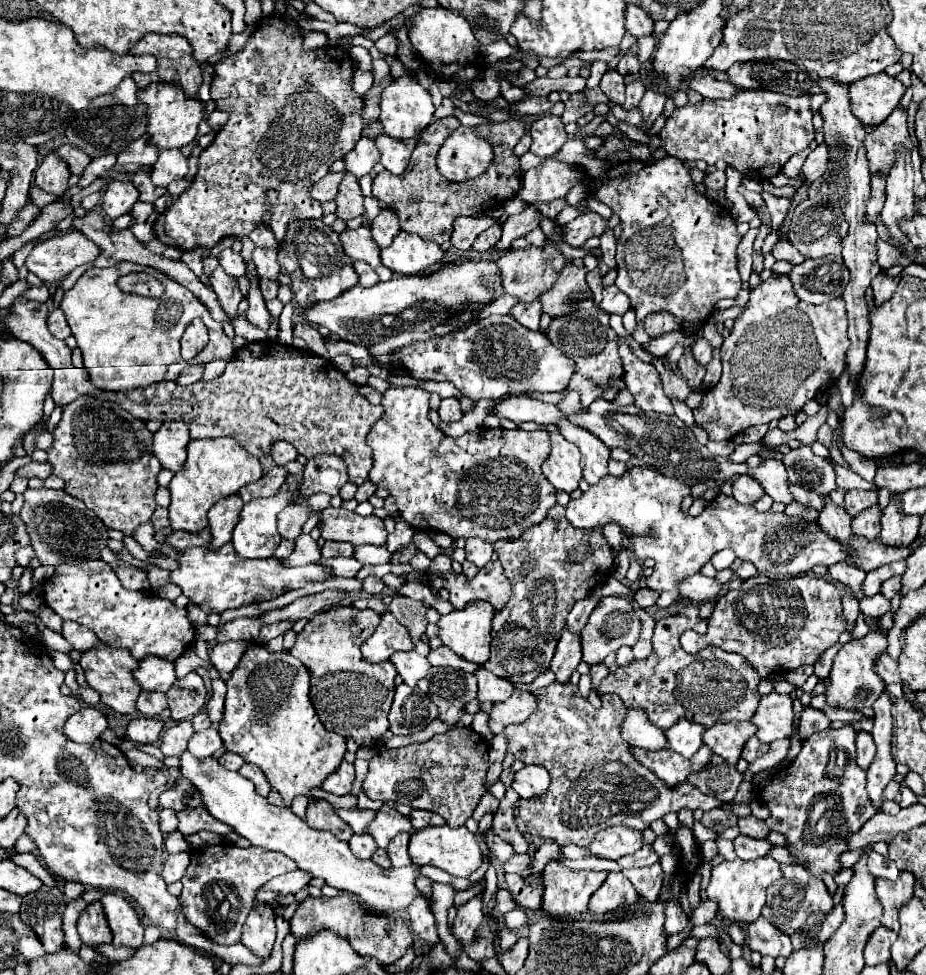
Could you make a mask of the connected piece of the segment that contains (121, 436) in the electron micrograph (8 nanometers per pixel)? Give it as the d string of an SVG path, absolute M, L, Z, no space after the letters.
M79 396L63 406L63 416L51 432L53 444L47 448L47 462L65 482L65 494L83 500L89 510L107 526L131 536L155 512L159 460L151 452L153 434L143 420L133 418L121 406Z

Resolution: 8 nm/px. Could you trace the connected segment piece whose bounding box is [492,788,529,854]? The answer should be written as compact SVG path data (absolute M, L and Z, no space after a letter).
M507 788L507 794L505 798L500 800L500 805L498 811L493 816L492 827L495 833L501 838L505 838L513 850L517 854L527 854L527 840L523 838L523 834L517 830L515 824L515 812L512 811L512 805L519 800L519 796Z

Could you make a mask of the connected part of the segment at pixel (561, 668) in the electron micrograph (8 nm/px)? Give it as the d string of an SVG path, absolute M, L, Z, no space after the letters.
M563 628L557 652L551 660L551 670L555 674L555 680L561 684L569 682L569 676L573 674L579 662L581 662L581 638L573 634L569 628Z

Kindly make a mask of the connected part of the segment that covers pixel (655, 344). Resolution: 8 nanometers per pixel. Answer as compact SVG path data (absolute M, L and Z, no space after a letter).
M674 331L665 333L658 339L652 340L646 347L647 351L655 357L665 356L677 343L684 348L692 346L694 339L684 335L682 332Z

